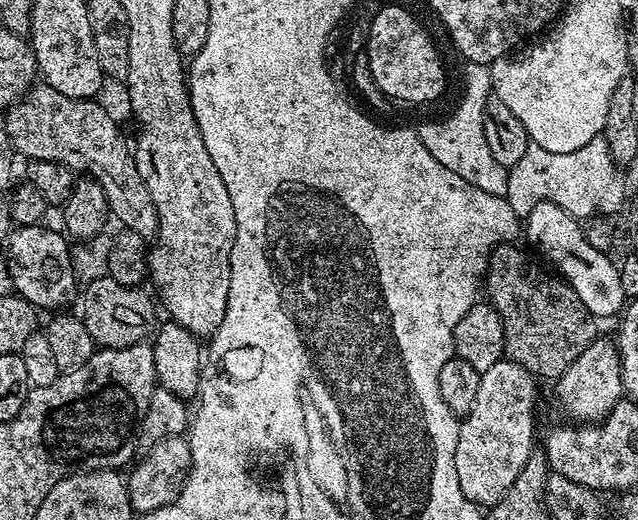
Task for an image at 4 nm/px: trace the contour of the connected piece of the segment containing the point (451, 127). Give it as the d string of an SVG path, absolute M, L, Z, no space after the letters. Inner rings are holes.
M466 62L465 79L468 83L467 88L463 91L463 97L460 99L457 107L445 118L439 121L429 121L417 127L417 132L421 143L425 149L433 155L437 163L442 163L449 171L456 172L465 179L467 183L472 183L475 187L486 191L491 195L506 197L508 193L508 168L498 163L497 159L490 154L489 143L485 140L483 127L485 104L484 94L476 84L490 82L490 68L481 64Z

